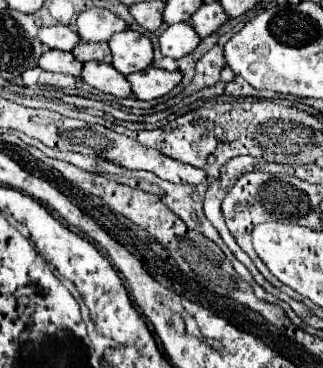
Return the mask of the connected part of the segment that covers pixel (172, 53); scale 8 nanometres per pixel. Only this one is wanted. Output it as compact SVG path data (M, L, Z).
M172 24L160 34L158 40L162 56L170 56L174 60L190 54L200 42L198 34L190 24Z

